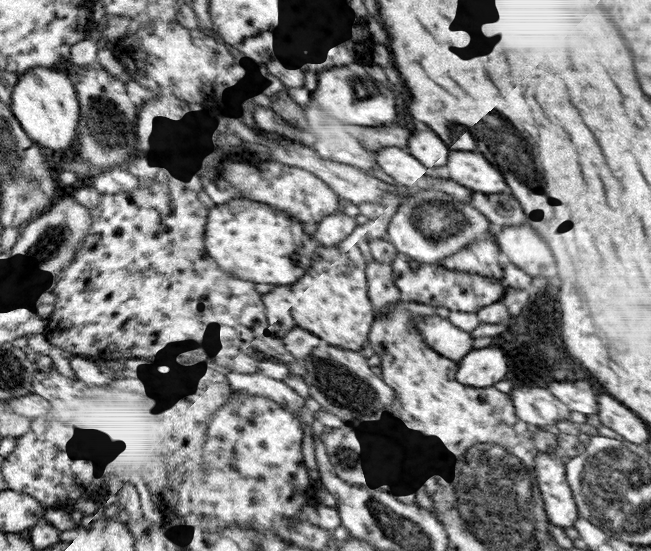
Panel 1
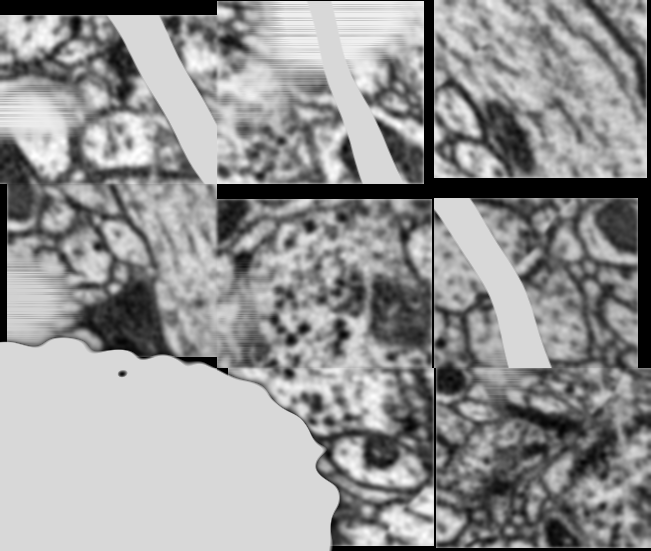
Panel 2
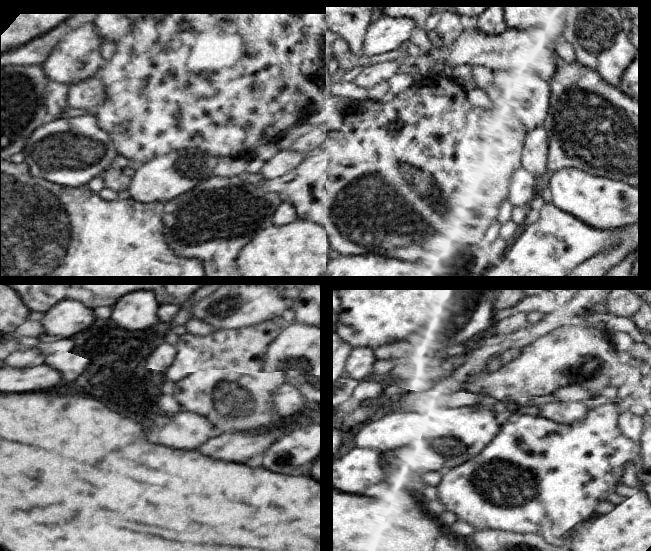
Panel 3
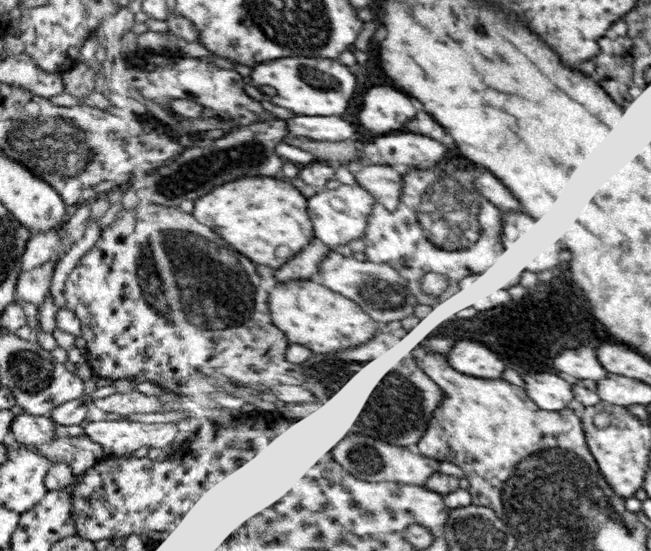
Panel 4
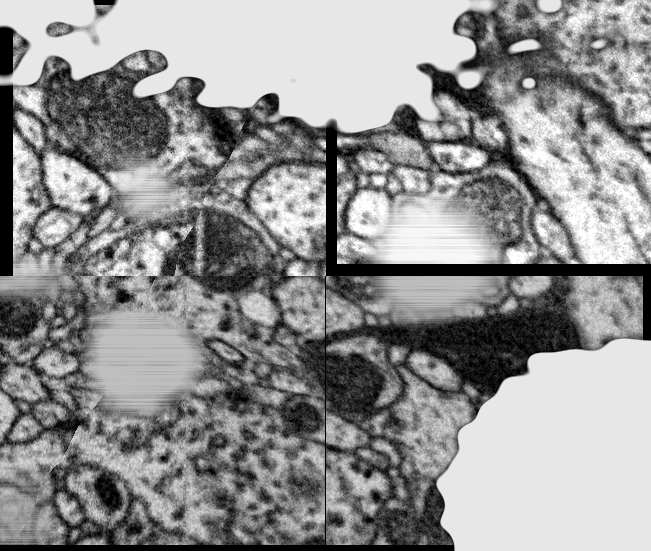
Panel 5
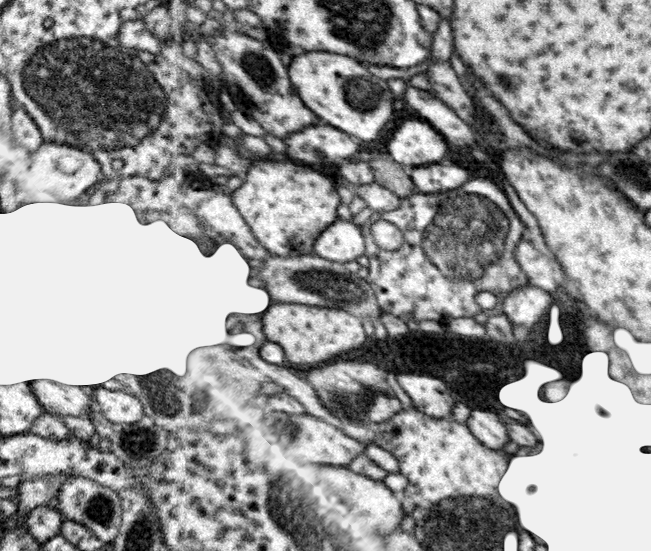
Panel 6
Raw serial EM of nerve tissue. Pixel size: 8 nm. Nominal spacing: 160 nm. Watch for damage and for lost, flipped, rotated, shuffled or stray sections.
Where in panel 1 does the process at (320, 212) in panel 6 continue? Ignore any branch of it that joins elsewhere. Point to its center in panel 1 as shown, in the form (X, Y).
(258, 245)

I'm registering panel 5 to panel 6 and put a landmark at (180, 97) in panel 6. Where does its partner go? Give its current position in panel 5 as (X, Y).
(190, 121)

